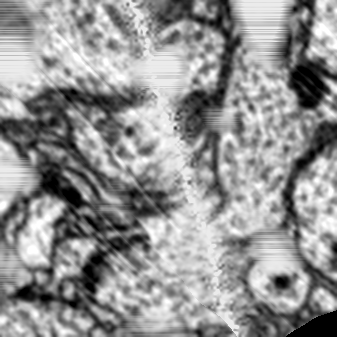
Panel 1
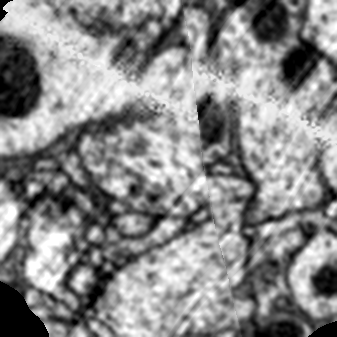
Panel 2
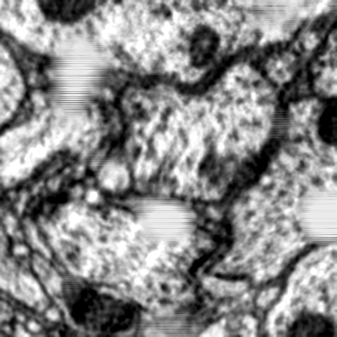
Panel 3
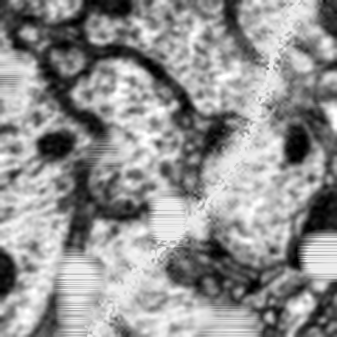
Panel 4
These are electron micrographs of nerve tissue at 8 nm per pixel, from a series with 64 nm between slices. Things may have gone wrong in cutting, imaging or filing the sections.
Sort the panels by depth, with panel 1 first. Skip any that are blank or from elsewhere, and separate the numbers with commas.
1, 2, 3, 4

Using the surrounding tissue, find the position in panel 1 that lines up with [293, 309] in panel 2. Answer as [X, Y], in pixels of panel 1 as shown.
[251, 308]

